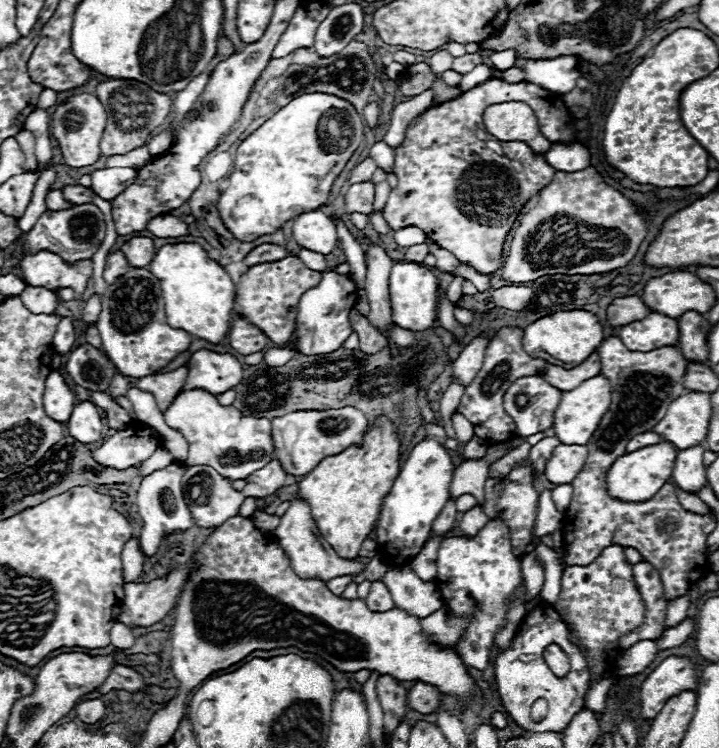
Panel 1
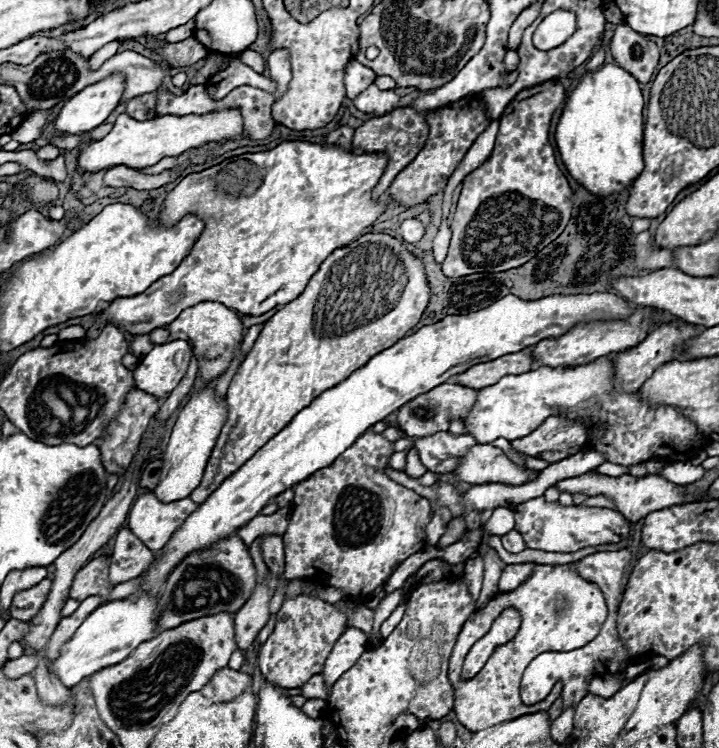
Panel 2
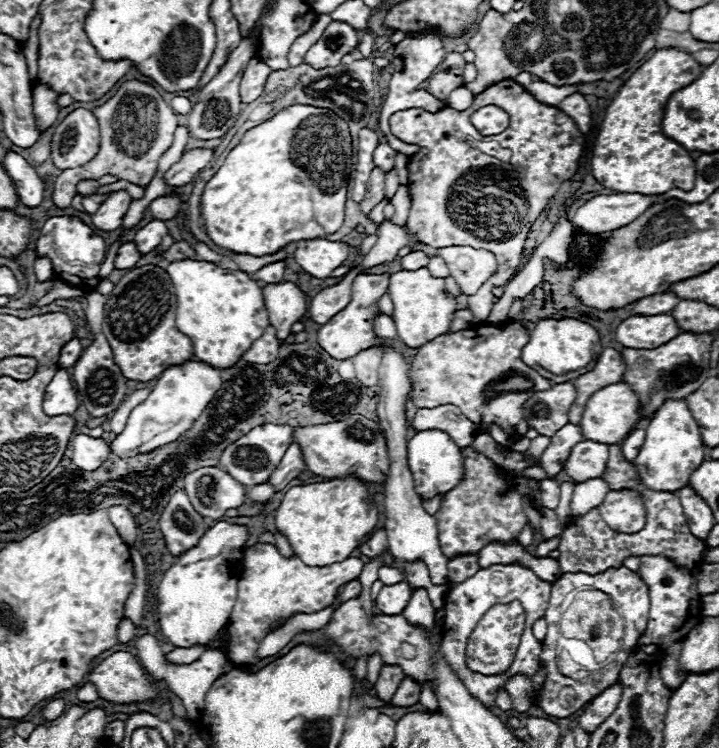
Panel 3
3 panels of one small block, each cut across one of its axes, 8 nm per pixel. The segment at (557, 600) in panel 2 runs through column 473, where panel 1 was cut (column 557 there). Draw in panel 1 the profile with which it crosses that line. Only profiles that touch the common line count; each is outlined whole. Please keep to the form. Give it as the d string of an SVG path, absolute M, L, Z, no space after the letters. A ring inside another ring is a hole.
M548 602L538 604L522 620L520 632L514 636L510 650L498 652L494 660L494 672L496 672L496 684L504 708L508 710L512 720L524 730L560 732L570 724L570 720L580 710L584 710L584 696L588 692L588 682L590 682L588 666L580 650L568 640L566 624ZM550 644L558 644L570 658L570 672L564 678L556 678L542 656L544 648Z

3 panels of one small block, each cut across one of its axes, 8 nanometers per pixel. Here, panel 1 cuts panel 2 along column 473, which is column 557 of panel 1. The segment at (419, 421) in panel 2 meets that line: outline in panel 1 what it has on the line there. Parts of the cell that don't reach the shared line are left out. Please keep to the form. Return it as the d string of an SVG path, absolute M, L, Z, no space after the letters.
M528 376L516 380L508 388L504 396L504 410L516 422L518 436L528 438L552 428L560 398L562 390L542 380L542 376Z

